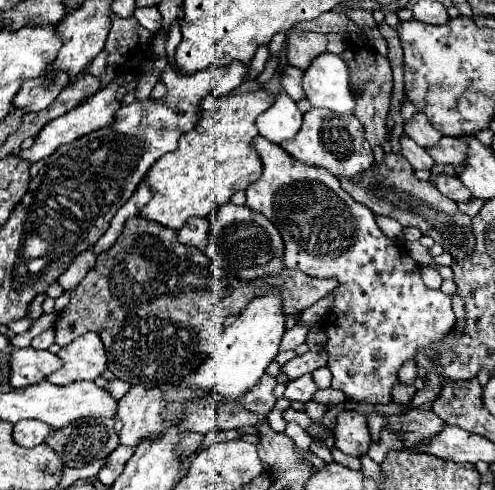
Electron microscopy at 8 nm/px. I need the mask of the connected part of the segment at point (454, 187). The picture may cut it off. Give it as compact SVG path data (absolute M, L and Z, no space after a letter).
M438 174L438 176L436 176L436 188L438 188L444 196L452 198L454 202L468 202L468 200L472 198L472 194L468 194L466 186L460 182L458 176Z

